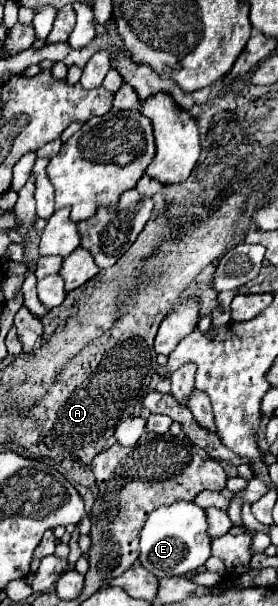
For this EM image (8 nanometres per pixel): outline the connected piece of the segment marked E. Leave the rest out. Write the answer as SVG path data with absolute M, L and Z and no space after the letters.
M180 501L158 507L142 527L140 563L158 579L194 571L202 567L208 557L210 557L210 549L208 549L208 533L206 533L206 515L204 509L194 503Z

